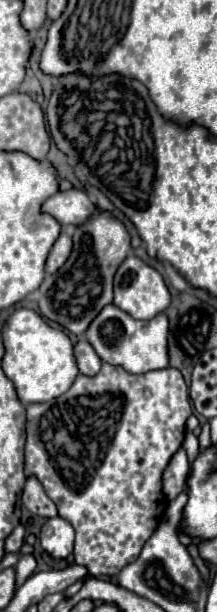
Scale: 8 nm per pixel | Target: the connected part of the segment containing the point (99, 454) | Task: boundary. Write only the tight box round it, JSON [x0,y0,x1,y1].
[25,364,191,578]

